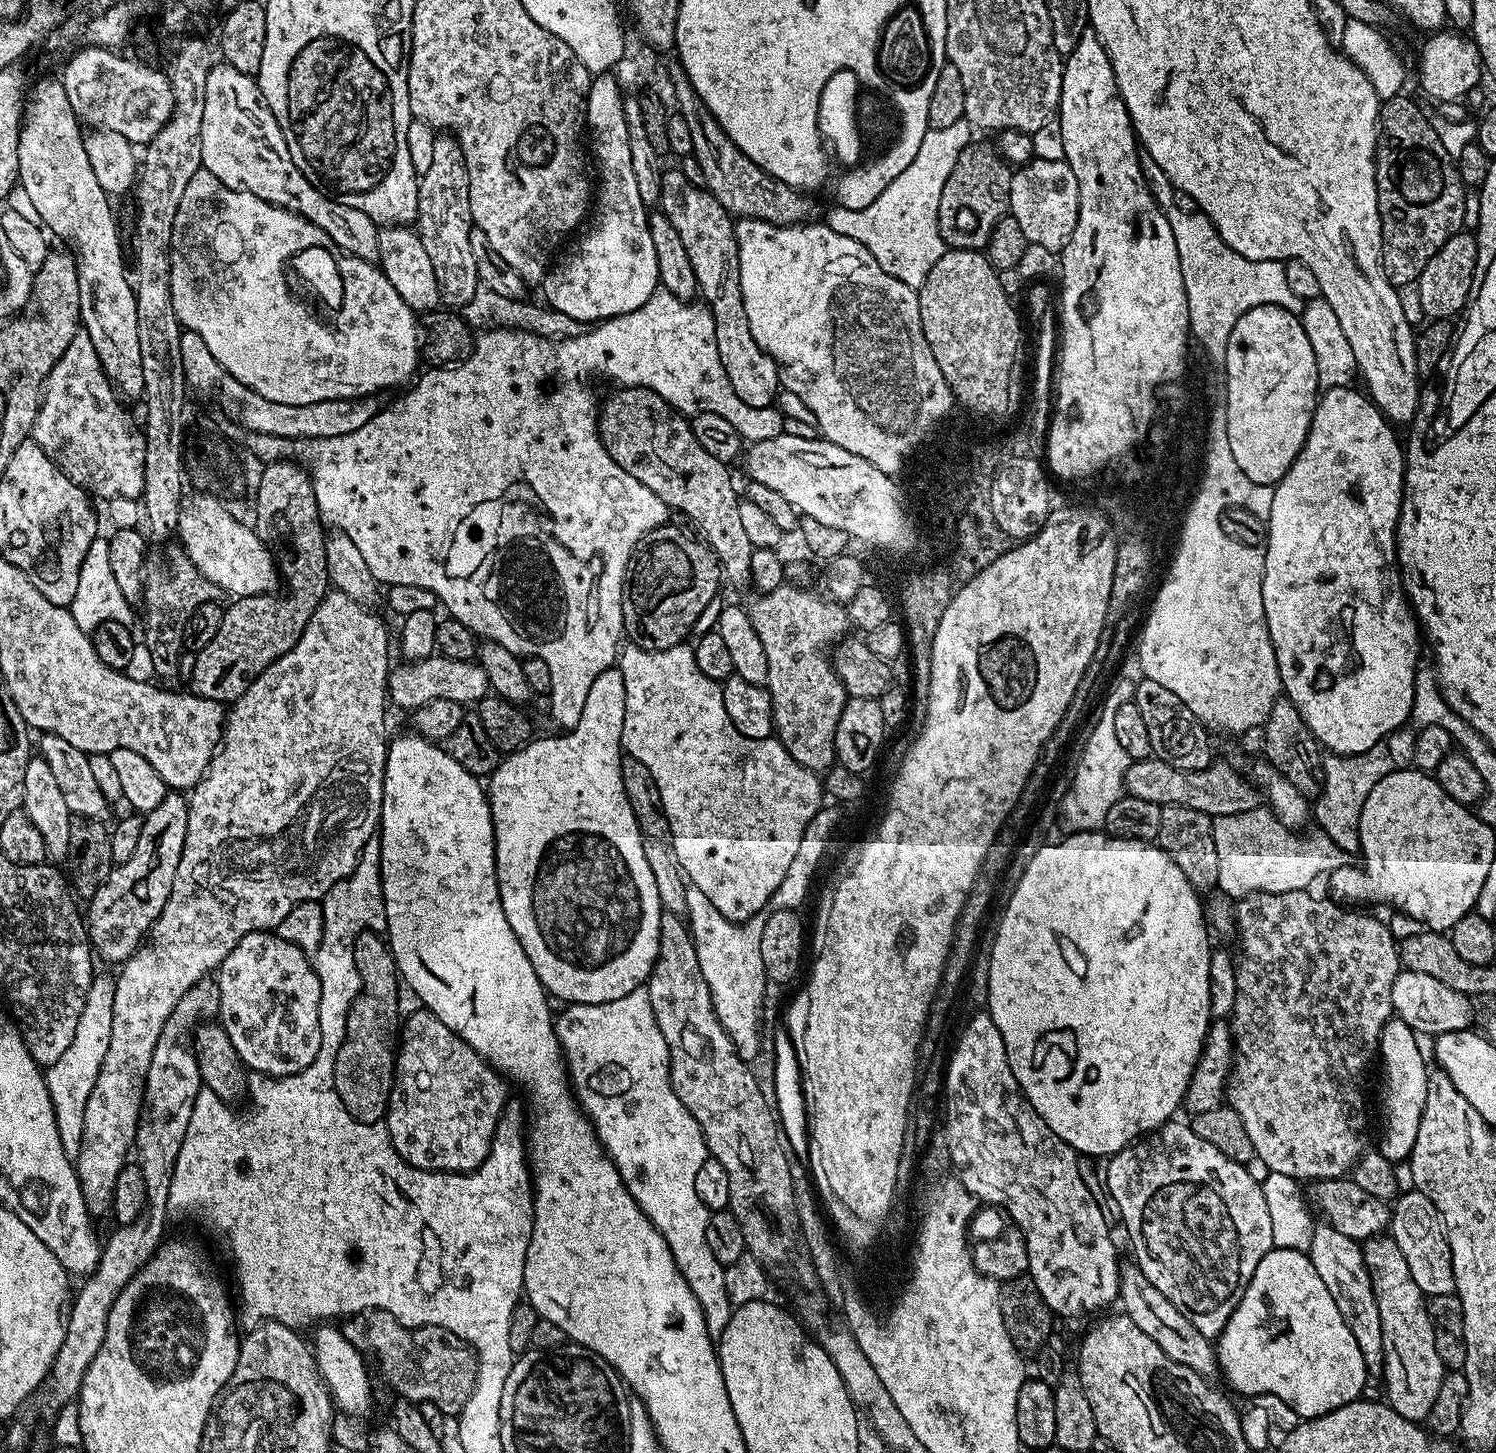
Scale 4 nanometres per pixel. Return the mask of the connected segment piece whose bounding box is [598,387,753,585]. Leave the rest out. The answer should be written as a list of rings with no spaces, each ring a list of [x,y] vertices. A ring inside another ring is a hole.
[[[621,387],[608,401],[601,403],[598,408],[598,423],[600,437],[614,462],[626,470],[633,478],[638,478],[642,486],[654,490],[658,498],[668,509],[677,508],[688,514],[696,528],[700,527],[699,535],[710,545],[713,552],[720,560],[720,566],[725,577],[728,576],[736,584],[748,584],[752,567],[753,546],[750,538],[746,538],[746,529],[742,527],[742,517],[738,515],[738,506],[741,497],[736,496],[736,488],[732,485],[732,476],[729,465],[723,464],[714,454],[702,450],[702,442],[694,438],[691,423],[676,409],[671,408],[667,400],[654,394],[649,388]]]

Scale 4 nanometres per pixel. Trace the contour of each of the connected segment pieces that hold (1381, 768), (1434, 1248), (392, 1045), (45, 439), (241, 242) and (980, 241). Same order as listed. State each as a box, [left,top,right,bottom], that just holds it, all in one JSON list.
[[1314,743,1394,854],[1390,1190,1455,1297],[334,930,402,1124],[30,330,144,502],[170,167,422,406],[938,142,1012,249]]

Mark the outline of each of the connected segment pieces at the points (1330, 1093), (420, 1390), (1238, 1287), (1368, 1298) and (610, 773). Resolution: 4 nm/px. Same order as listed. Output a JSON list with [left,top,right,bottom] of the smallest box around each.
[[1226,891,1402,1182],[343,1310,476,1418],[1106,1122,1273,1338],[1310,1222,1383,1373],[486,667,660,1004]]

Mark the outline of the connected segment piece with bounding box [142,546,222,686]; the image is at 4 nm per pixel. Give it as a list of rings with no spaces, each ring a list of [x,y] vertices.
[[[156,546],[149,551],[148,555],[144,558],[144,598],[142,601],[143,607],[148,607],[148,625],[144,628],[144,640],[142,636],[142,644],[148,647],[148,656],[152,659],[152,668],[156,671],[155,679],[157,681],[163,682],[165,685],[172,686],[180,680],[179,676],[179,658],[182,653],[185,651],[184,646],[184,623],[190,618],[190,614],[194,614],[194,610],[198,610],[198,606],[203,604],[211,604],[213,602],[219,601],[222,596],[221,588],[218,585],[215,585],[214,582],[210,582],[209,578],[206,578],[199,572],[198,567],[194,566],[194,562],[190,560],[187,554],[184,552],[180,546],[174,546],[174,548],[164,548],[168,546]]]

